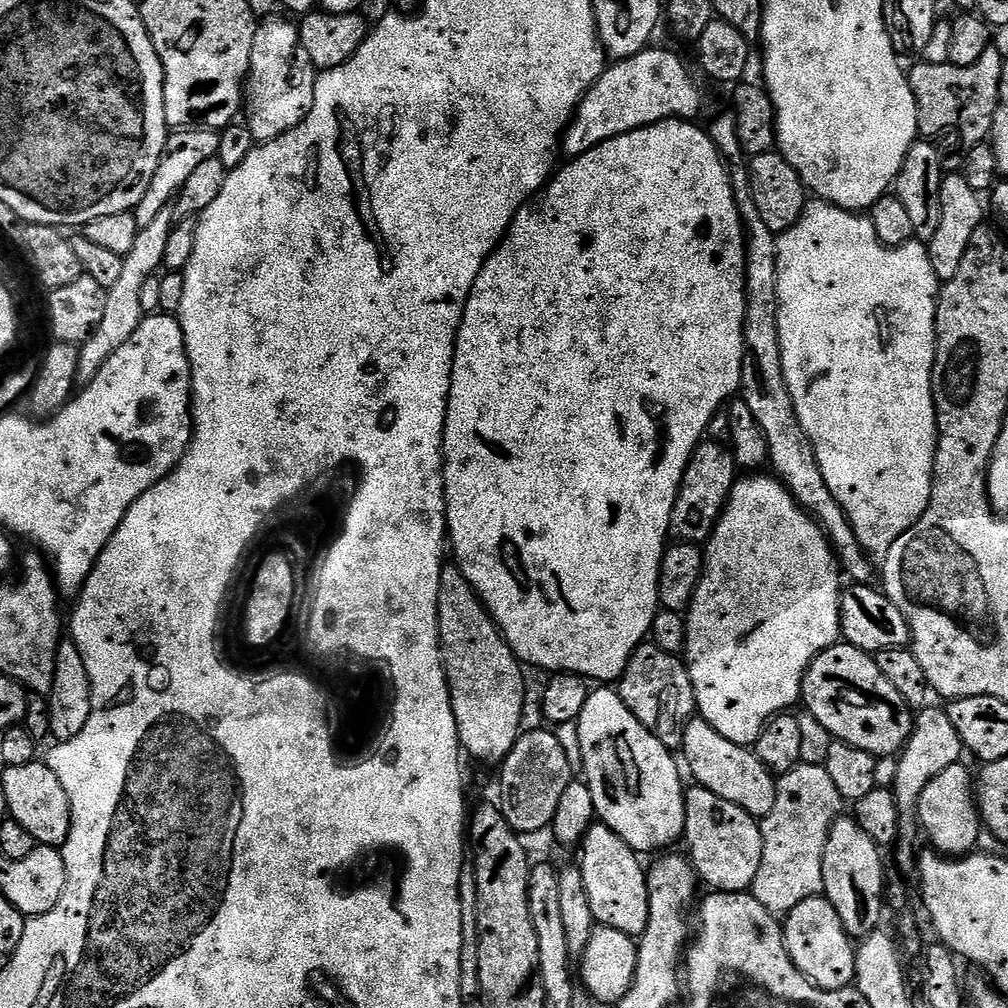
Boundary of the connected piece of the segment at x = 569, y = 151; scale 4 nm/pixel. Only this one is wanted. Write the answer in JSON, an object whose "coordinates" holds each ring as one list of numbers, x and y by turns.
{"coordinates":[[649,46,625,60,609,63,596,80,596,85,580,100,576,115,562,137,565,157,586,154,594,146,615,136,624,136,647,124,663,120,691,120,704,108,704,92,696,85,688,68,672,52]]}

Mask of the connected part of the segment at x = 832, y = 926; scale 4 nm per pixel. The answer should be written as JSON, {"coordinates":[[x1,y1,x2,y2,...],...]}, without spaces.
{"coordinates":[[823,895,814,898,806,898,806,902,798,902,794,910,790,910,783,917,782,927,784,930,784,941,786,950,798,970,810,982,814,982,819,988,825,988,827,992,833,992,839,988,849,987,856,979,856,949,853,937,842,926,842,918,838,918,838,910,830,906,830,902,825,900]]}

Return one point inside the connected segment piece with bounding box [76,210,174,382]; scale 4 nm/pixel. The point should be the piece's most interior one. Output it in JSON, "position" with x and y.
{"position":[123,314]}

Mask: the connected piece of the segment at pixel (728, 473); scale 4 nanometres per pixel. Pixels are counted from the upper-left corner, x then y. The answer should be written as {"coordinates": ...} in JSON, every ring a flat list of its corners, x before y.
{"coordinates":[[702,442,684,471,684,477,678,490,678,498,672,511,671,535,685,544,703,545,711,538,716,524,724,513,728,495,738,479,738,467,731,447]]}

